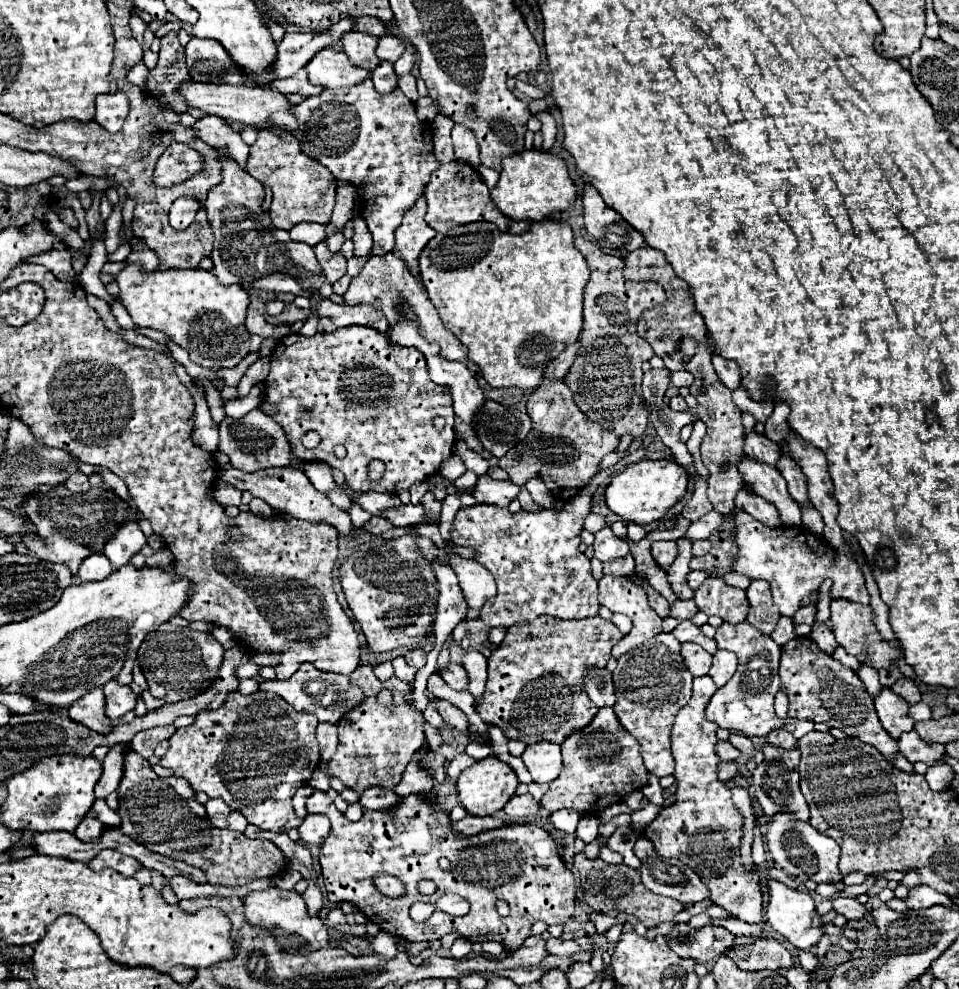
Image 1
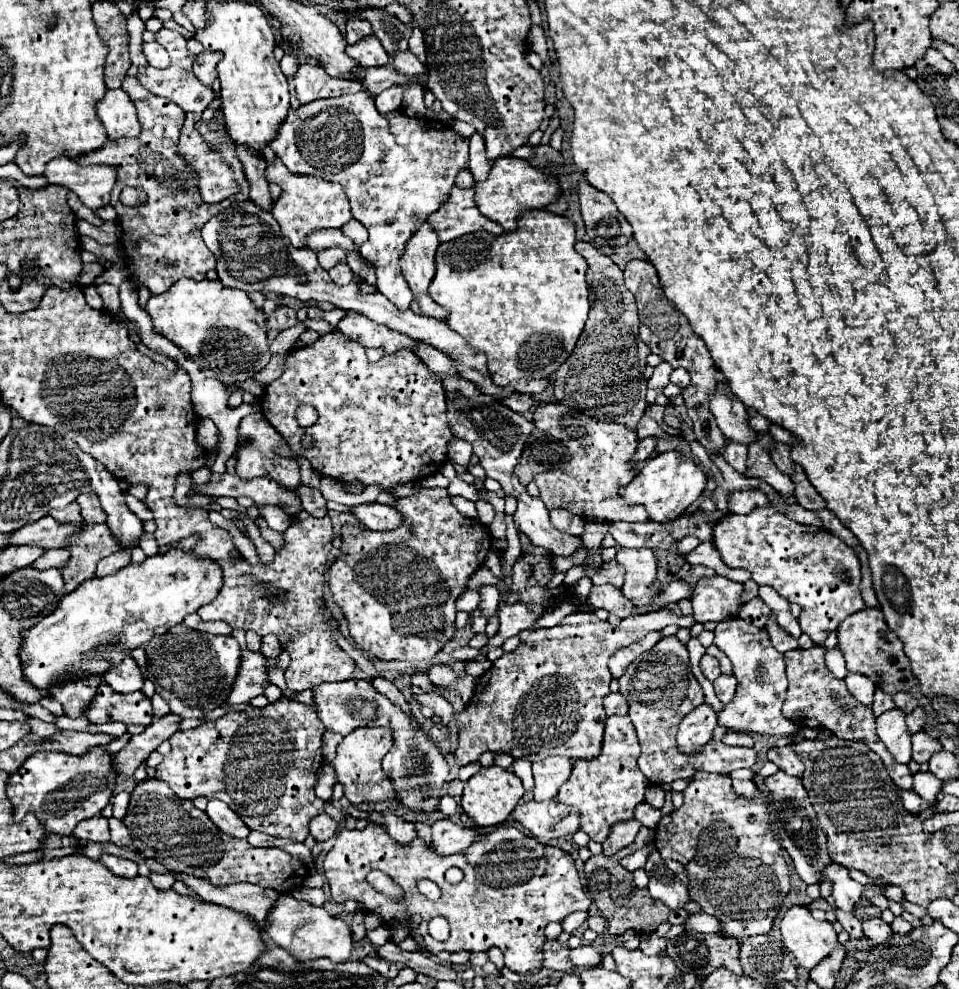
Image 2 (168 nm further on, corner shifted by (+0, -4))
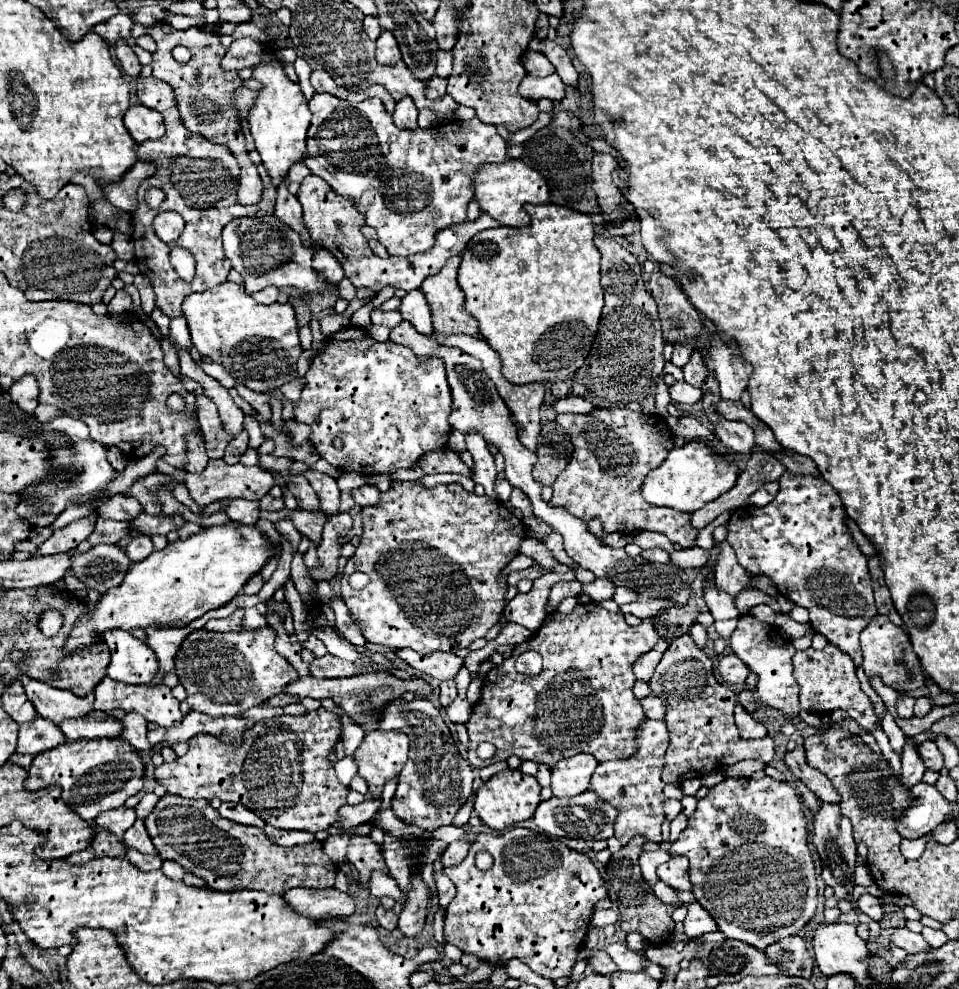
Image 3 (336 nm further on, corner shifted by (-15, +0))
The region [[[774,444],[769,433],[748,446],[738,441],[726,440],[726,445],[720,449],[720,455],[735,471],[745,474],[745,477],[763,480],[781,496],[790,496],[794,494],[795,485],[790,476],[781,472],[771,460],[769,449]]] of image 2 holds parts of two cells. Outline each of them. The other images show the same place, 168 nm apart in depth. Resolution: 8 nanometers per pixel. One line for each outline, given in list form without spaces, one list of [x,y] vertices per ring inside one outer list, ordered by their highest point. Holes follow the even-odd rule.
[[[770,434],[758,438],[756,442],[748,445],[745,477],[754,480],[763,480],[771,485],[781,496],[794,494],[795,485],[790,476],[775,466],[771,460],[769,449],[774,446],[775,441]]]
[[[726,440],[726,445],[720,449],[721,457],[741,474],[746,472],[747,452],[748,446],[733,440]]]

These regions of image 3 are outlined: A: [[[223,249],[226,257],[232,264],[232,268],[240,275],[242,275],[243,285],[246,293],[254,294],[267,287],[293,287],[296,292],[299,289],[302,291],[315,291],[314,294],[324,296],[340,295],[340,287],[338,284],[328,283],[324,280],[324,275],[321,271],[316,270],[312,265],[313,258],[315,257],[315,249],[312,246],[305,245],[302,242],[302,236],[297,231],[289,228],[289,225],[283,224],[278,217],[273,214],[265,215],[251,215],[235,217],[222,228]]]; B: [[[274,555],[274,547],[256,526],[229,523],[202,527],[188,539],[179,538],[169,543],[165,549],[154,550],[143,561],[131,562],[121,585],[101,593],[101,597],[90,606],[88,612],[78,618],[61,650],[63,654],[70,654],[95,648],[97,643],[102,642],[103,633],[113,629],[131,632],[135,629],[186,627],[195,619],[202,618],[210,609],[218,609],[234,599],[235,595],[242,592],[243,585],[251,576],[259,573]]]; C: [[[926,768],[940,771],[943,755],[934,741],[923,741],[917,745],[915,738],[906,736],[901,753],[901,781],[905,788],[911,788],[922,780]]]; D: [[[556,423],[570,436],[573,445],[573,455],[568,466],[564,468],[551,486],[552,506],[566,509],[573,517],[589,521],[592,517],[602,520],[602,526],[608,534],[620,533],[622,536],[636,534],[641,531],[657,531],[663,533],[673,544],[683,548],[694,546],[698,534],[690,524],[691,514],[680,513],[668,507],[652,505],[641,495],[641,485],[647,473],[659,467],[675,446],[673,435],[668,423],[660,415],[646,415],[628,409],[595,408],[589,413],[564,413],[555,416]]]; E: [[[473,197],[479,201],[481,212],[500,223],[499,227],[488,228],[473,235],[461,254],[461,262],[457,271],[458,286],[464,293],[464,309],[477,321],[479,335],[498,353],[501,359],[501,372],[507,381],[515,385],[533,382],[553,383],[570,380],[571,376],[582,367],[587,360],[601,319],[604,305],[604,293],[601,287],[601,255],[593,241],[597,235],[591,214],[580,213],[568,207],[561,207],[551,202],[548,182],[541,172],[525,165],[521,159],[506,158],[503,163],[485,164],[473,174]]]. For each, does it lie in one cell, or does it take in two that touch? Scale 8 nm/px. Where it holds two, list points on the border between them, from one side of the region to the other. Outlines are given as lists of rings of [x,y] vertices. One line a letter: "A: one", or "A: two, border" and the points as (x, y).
A: one
B: one
C: two, border (919, 746), (916, 751), (923, 761), (925, 768)
D: one
E: two, border (550, 202), (526, 203), (523, 206), (529, 217), (529, 222), (526, 226), (500, 226)

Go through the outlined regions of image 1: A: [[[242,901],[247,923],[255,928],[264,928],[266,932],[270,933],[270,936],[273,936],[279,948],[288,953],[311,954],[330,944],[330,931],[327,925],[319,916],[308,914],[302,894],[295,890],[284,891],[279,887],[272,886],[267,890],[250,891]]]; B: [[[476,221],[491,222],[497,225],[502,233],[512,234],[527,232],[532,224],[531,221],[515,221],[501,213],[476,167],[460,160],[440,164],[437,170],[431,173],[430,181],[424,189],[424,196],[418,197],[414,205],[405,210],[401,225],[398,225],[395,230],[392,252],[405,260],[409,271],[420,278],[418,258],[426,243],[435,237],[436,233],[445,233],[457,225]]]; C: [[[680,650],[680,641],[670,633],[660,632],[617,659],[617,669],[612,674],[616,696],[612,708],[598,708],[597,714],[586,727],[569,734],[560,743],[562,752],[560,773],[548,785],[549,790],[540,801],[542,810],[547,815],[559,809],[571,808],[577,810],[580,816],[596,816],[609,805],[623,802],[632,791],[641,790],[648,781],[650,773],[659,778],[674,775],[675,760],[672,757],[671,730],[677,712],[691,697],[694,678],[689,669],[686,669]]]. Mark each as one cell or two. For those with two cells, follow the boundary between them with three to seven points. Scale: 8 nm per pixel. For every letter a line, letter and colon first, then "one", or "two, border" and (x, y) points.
A: one
B: two, border (424, 195), (426, 210), (423, 217), (436, 232)
C: two, border (612, 708), (620, 724), (639, 745), (642, 763), (649, 773)

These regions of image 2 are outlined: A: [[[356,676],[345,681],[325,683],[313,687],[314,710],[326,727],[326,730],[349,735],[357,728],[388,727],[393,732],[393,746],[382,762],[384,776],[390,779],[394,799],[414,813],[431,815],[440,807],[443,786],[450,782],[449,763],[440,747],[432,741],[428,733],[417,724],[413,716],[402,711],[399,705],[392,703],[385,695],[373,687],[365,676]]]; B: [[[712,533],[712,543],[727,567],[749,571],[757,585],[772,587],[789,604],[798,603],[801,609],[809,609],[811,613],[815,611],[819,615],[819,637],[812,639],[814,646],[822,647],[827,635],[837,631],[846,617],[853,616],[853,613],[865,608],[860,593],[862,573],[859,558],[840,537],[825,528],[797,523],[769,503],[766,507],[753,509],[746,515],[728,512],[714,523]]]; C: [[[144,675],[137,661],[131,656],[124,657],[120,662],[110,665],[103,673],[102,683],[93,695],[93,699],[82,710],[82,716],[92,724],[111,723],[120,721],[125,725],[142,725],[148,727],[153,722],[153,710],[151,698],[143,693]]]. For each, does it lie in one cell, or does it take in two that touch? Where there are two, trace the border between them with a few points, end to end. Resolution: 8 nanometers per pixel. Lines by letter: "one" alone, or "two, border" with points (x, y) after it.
A: one
B: one
C: two, border (102, 682), (104, 681), (116, 692), (127, 693), (141, 690)

